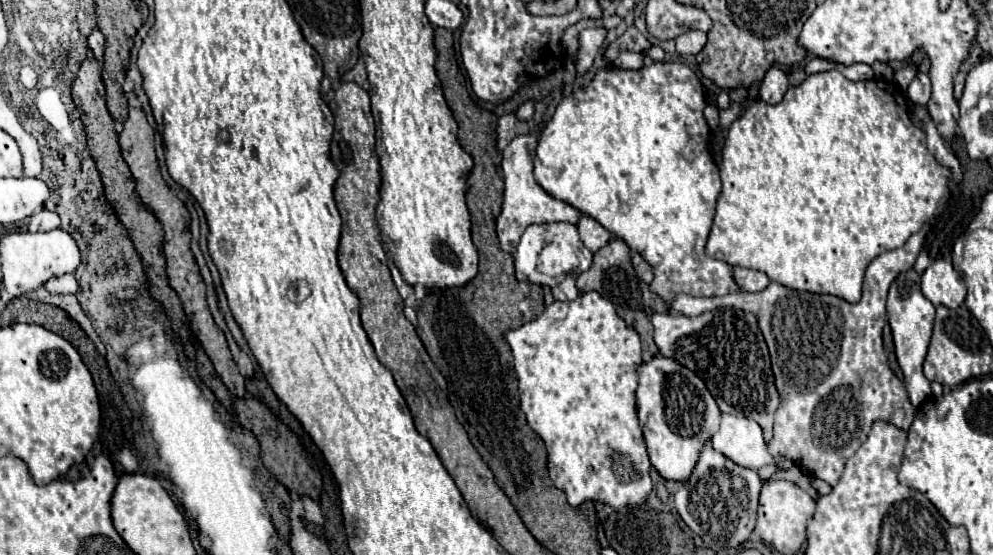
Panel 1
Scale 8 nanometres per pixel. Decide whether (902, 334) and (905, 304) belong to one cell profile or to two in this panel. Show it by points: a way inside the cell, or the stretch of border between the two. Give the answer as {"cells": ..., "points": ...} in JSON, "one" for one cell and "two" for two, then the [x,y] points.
{"cells":"one","points":[[909,316]]}

